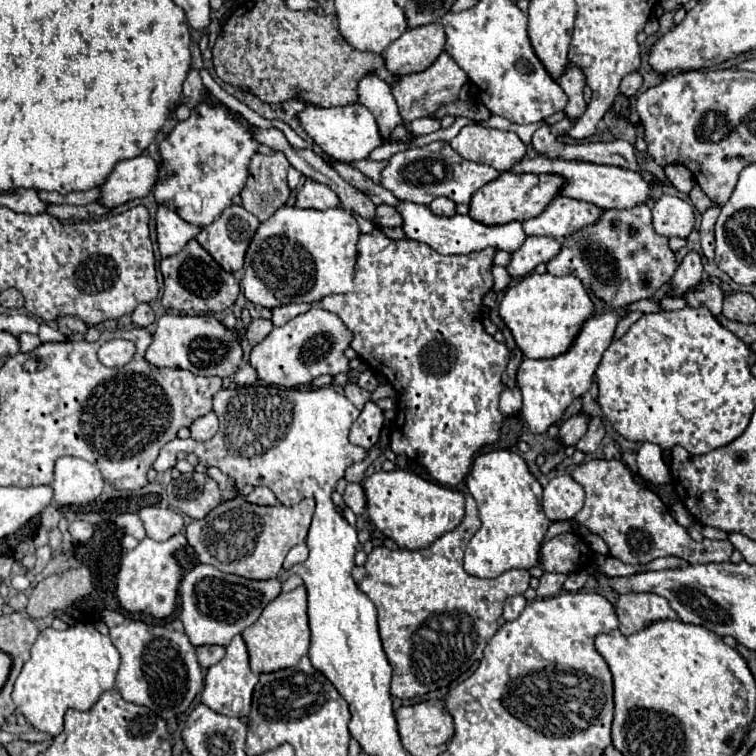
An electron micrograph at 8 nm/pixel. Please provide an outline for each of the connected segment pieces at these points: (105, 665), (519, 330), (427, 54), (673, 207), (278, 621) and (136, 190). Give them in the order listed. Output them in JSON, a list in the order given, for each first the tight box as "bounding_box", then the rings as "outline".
[{"bounding_box":[12,622,120,737],"outline":[[[75,622],[64,630],[44,629],[32,645],[32,657],[22,667],[12,699],[16,709],[38,729],[52,737],[62,733],[62,717],[66,709],[90,711],[104,691],[114,689],[120,667],[120,653],[110,637],[102,635],[92,624]]]},{"bounding_box":[498,273,594,359],"outline":[[[530,273],[504,291],[498,313],[524,357],[550,359],[570,347],[574,335],[578,335],[578,327],[594,313],[594,305],[574,275],[556,277],[550,273]]]},{"bounding_box":[382,23,444,77],"outline":[[[428,23],[408,29],[382,53],[386,69],[398,77],[420,73],[428,69],[444,51],[444,27],[440,23]]]},{"bounding_box":[652,195,694,237],"outline":[[[662,195],[652,209],[652,225],[664,237],[688,237],[694,227],[694,209],[688,201],[674,195]]]},{"bounding_box":[242,587,310,673],"outline":[[[296,587],[294,591],[280,593],[274,601],[270,601],[258,621],[242,631],[242,637],[250,655],[250,669],[254,673],[272,673],[280,669],[288,669],[298,663],[300,657],[308,653],[310,645],[310,629],[306,615],[306,589]]]},{"bounding_box":[100,155,162,207],"outline":[[[150,155],[122,159],[100,187],[100,203],[106,207],[118,207],[126,201],[146,197],[158,185],[160,171],[162,163],[154,161]]]}]

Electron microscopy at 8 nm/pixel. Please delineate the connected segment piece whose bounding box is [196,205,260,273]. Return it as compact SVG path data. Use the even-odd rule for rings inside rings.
M230 205L208 227L204 227L196 241L216 259L216 263L234 273L244 265L244 253L256 233L260 221L240 205Z

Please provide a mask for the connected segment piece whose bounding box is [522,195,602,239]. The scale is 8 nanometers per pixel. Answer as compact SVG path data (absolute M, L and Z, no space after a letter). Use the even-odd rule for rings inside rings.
M554 197L548 207L538 215L522 223L526 235L546 235L562 239L598 219L602 209L592 203L576 201L568 197Z

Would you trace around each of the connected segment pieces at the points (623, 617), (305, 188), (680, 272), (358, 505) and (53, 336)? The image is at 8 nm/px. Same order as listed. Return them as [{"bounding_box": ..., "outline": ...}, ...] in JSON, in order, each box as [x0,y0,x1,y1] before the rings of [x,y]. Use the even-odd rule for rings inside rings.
[{"bounding_box":[618,593,676,635],"outline":[[[622,593],[618,597],[618,611],[620,619],[620,631],[624,635],[636,633],[642,627],[646,627],[652,621],[658,619],[676,619],[676,611],[670,607],[670,603],[656,595],[656,593]]]},{"bounding_box":[296,181,340,209],"outline":[[[306,181],[296,195],[296,207],[302,209],[332,209],[332,207],[340,207],[340,199],[338,195],[322,183],[316,181]]]},{"bounding_box":[670,253,704,297],"outline":[[[688,253],[684,257],[684,261],[678,265],[674,277],[672,277],[672,285],[670,285],[670,295],[674,297],[682,297],[686,289],[694,287],[696,283],[700,283],[704,277],[704,269],[700,263],[700,255],[698,253]]]},{"bounding_box":[344,483,366,515],"outline":[[[350,483],[344,491],[344,503],[354,511],[354,515],[362,515],[366,509],[366,497],[360,483]]]},{"bounding_box":[38,323,66,343],"outline":[[[42,323],[42,325],[40,325],[40,333],[38,333],[38,337],[40,337],[42,343],[48,343],[48,341],[64,341],[64,339],[66,339],[58,329],[50,327],[48,323]]]}]

